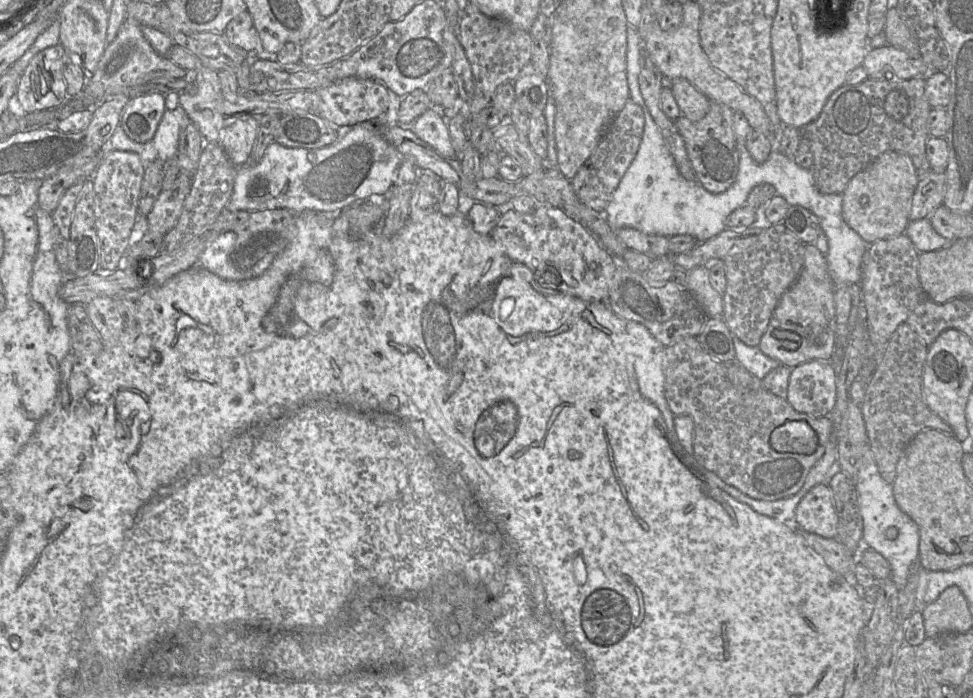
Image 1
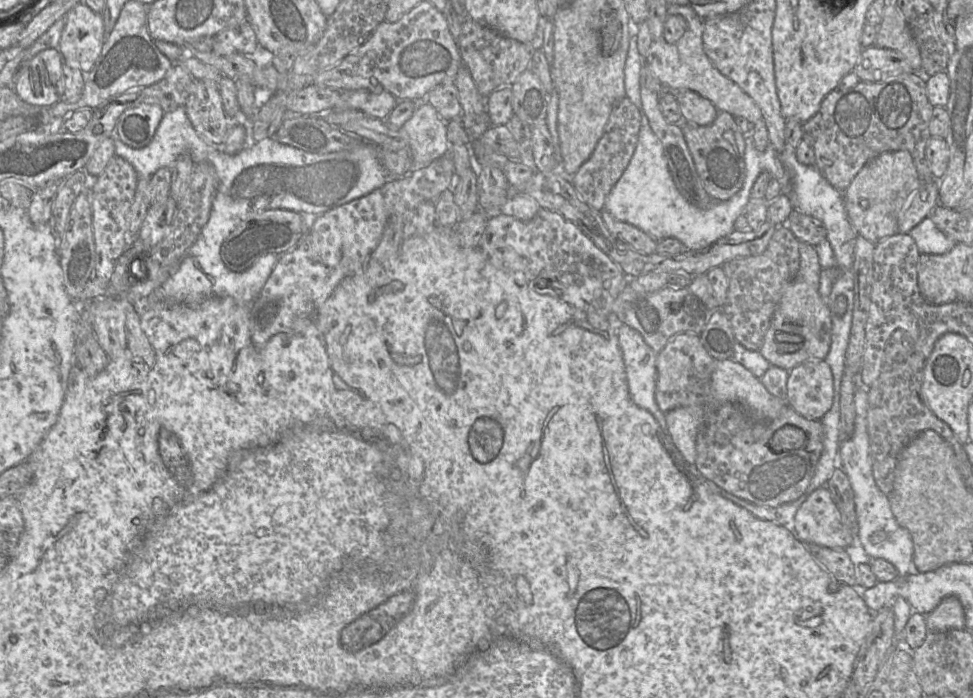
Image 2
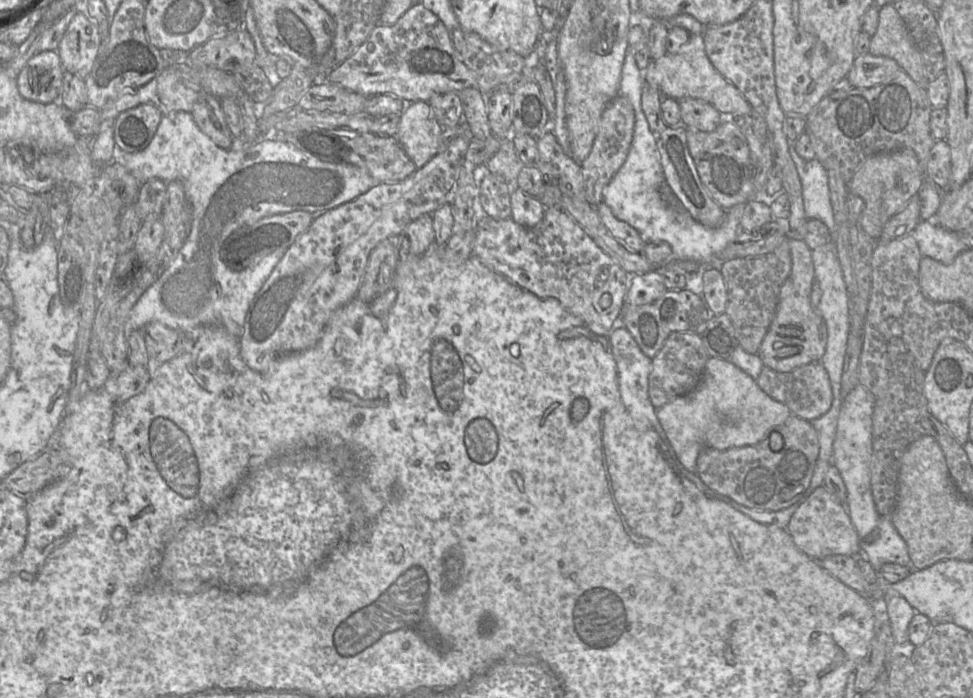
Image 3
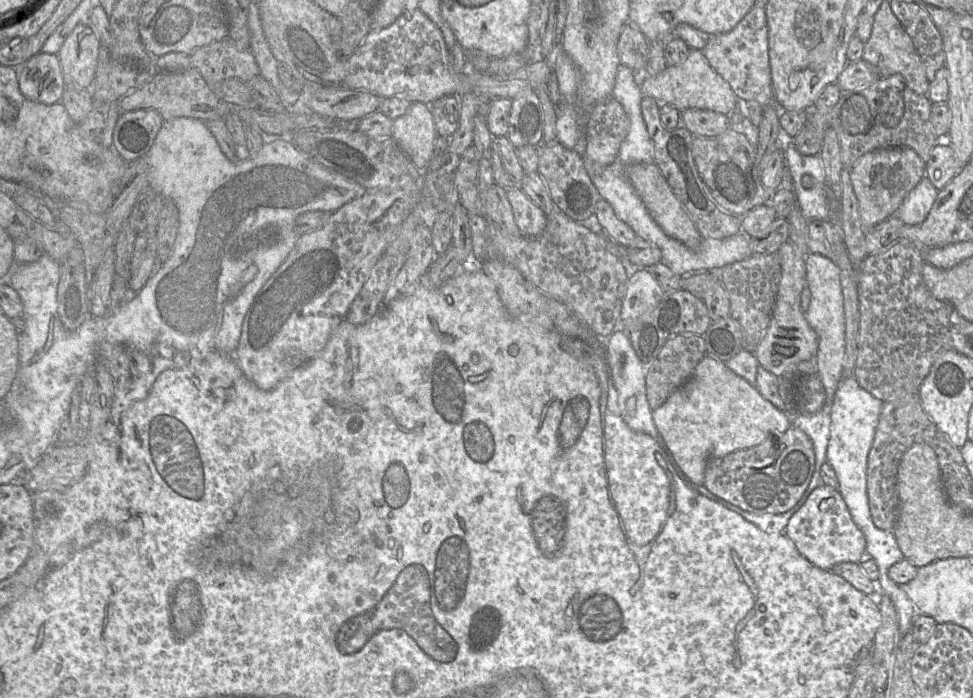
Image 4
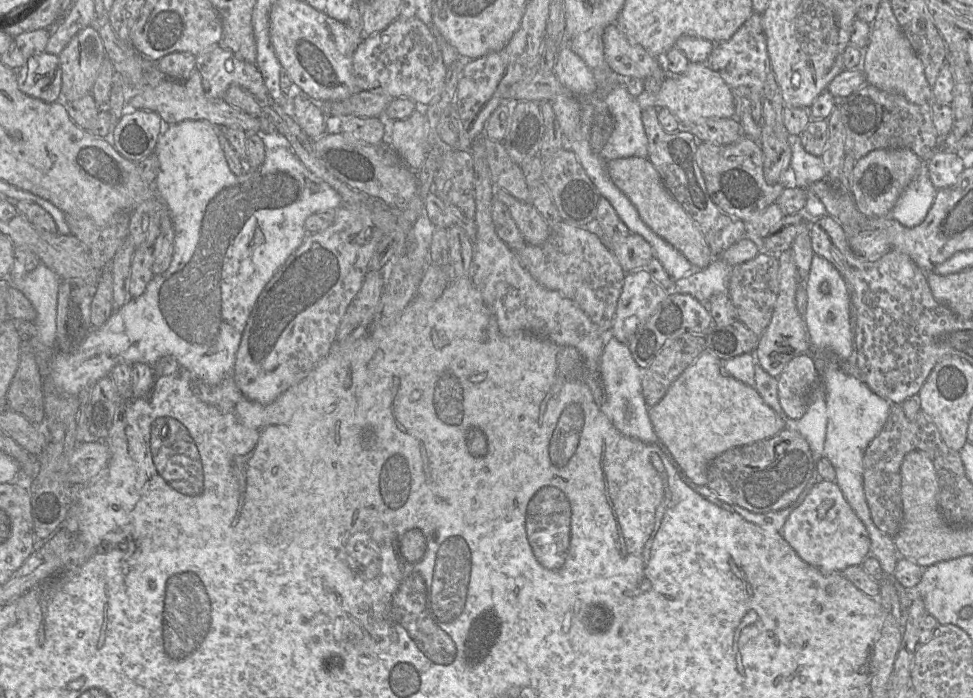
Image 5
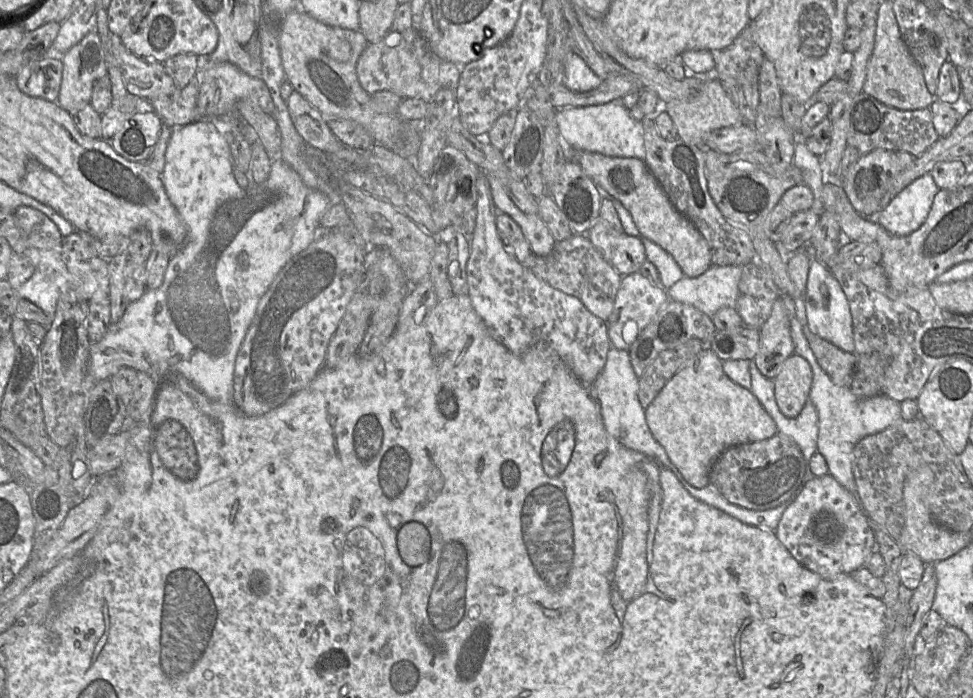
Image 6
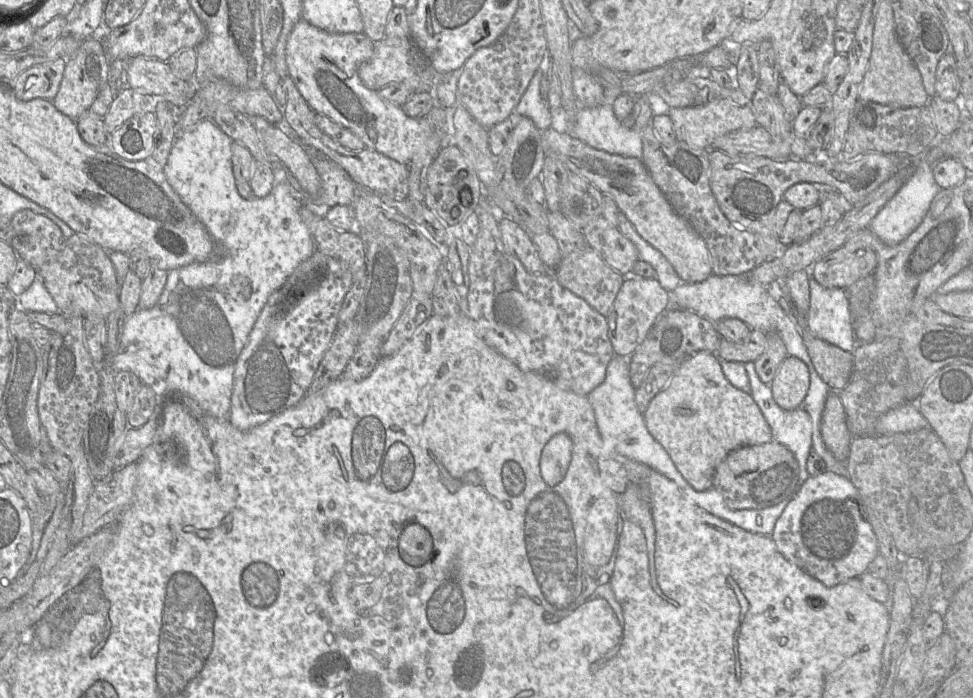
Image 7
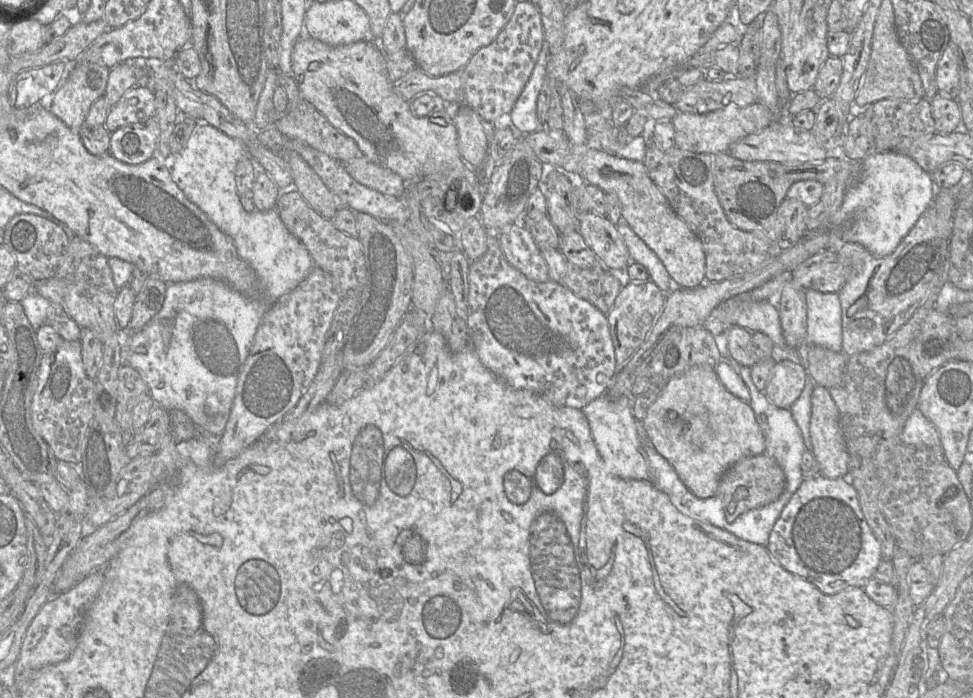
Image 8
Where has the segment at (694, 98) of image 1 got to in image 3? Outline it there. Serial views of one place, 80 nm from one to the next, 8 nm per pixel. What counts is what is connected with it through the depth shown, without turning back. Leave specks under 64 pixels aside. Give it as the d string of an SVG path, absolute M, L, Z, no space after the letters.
M685 97L678 101L681 124L686 129L712 132L723 120L723 115L713 105L703 100Z

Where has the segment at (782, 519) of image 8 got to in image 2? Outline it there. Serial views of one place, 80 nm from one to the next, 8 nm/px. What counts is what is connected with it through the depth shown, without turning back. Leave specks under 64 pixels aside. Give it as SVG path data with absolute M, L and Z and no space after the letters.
M826 486L814 490L802 503L791 528L805 544L832 549L847 549L855 544L855 533L843 523Z

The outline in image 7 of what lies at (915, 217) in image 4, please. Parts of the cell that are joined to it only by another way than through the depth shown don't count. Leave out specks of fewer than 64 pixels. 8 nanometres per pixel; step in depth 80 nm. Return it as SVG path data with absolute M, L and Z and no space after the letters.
M920 159L912 160L916 168L914 174L877 213L868 226L868 228L888 246L899 244L919 226L933 198L940 190L932 174L933 164L927 161L921 161Z

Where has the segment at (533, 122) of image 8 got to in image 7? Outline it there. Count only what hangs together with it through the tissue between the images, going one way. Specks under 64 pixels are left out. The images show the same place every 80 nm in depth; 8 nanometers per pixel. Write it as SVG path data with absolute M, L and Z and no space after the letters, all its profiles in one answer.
M542 68L534 74L514 113L530 118L539 130L551 128L553 115L548 102L540 96Z

